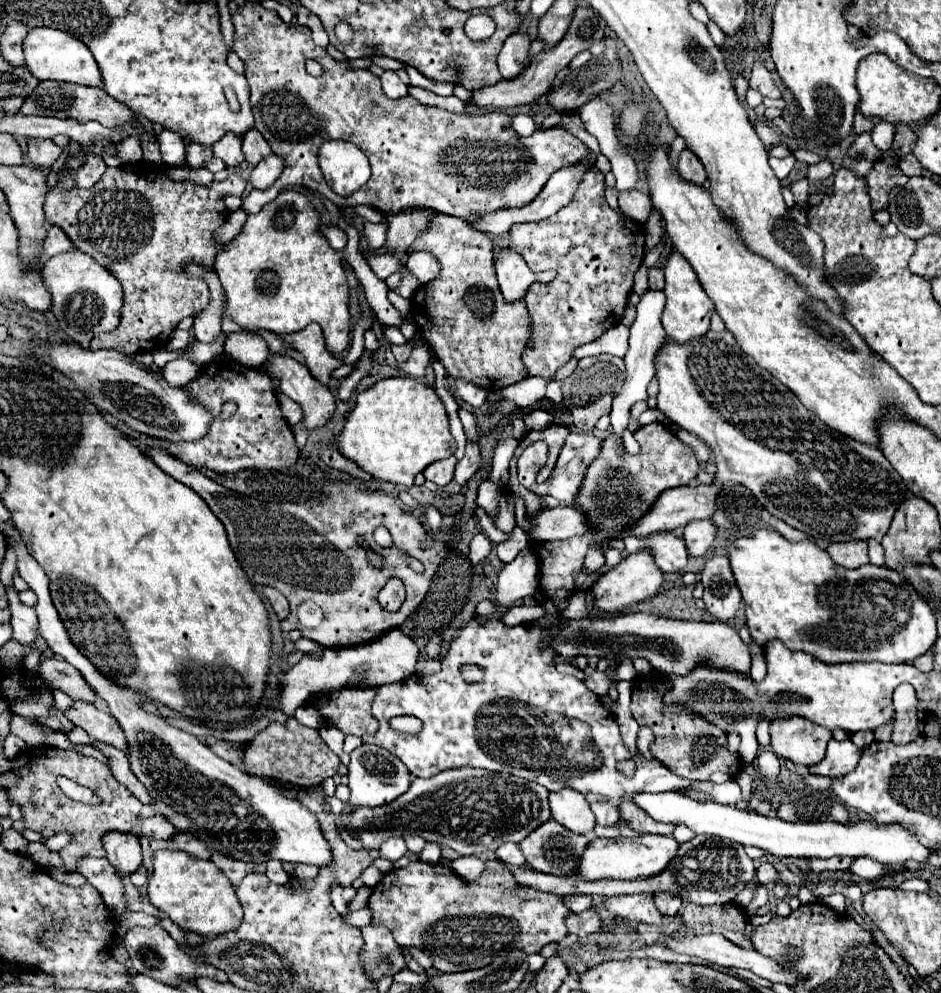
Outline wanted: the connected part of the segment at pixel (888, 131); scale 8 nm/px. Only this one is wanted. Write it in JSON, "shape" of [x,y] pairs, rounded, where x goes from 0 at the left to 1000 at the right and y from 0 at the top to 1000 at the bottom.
{"shape":[[[933,124],[927,132],[927,142],[929,146],[935,150],[935,152],[942,152],[944,148],[948,148],[948,142],[950,142],[950,126],[946,124]]]}

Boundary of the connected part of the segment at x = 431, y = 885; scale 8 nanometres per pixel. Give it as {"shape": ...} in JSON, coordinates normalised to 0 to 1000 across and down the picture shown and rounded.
{"shape":[[[529,865],[519,867],[516,877],[504,889],[489,885],[480,875],[468,869],[434,869],[431,873],[417,875],[406,883],[402,893],[395,895],[391,913],[397,919],[395,930],[412,934],[423,952],[453,956],[453,960],[461,966],[461,974],[470,980],[487,980],[516,974],[527,962],[540,960],[542,954],[555,956],[559,960],[572,960],[578,952],[587,948],[597,948],[604,942],[601,923],[606,919],[595,901],[553,891],[542,879],[542,873]]]}

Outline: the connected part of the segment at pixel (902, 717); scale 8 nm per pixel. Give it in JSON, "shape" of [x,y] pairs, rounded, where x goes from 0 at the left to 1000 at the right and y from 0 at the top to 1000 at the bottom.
{"shape":[[[959,688],[950,696],[950,712],[952,712],[952,724],[948,734],[948,748],[967,748],[973,744],[973,740],[980,740],[980,730],[973,722],[973,710],[976,702],[969,690]]]}

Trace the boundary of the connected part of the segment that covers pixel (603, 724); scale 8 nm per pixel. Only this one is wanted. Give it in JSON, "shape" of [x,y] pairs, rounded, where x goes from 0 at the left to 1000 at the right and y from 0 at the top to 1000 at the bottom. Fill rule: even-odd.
{"shape":[[[504,623],[497,625],[489,639],[478,648],[476,660],[470,664],[470,676],[459,682],[438,680],[429,686],[421,686],[414,690],[404,690],[400,704],[395,708],[395,718],[404,728],[400,740],[387,740],[387,748],[397,748],[412,754],[421,760],[438,780],[442,782],[461,782],[472,774],[482,772],[512,772],[527,778],[540,778],[555,782],[559,787],[567,787],[582,797],[595,797],[599,793],[612,795],[618,801],[635,799],[646,805],[661,805],[674,799],[704,799],[704,797],[729,797],[744,795],[757,801],[763,809],[786,813],[791,811],[786,793],[780,787],[772,787],[767,791],[759,791],[755,787],[733,787],[716,780],[706,772],[699,764],[684,764],[682,760],[676,766],[676,780],[672,784],[663,782],[655,776],[657,764],[674,764],[670,754],[663,750],[652,720],[644,716],[638,704],[623,694],[623,690],[608,682],[591,676],[591,660],[578,652],[574,644],[574,631],[567,629],[548,629],[538,631],[529,623],[519,625],[516,629],[508,629]],[[491,668],[506,668],[514,674],[514,682],[510,688],[495,688],[489,680]],[[423,720],[440,720],[448,726],[448,736],[442,740],[423,738],[414,732],[414,724]]]}

